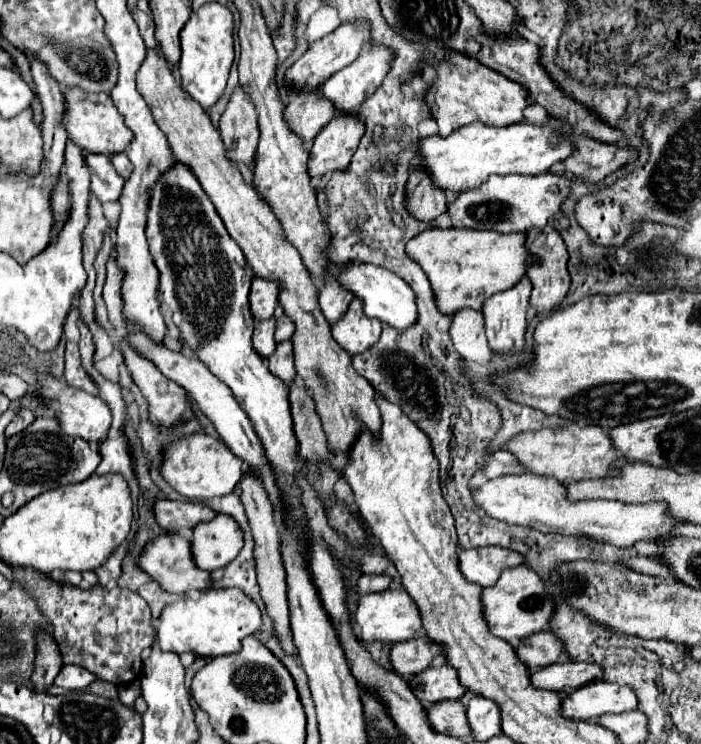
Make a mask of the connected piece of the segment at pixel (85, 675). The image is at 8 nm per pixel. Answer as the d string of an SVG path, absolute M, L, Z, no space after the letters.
M70 664L70 666L62 666L54 684L60 688L86 688L94 680L96 680L96 676L90 674L88 670L84 670L82 666Z

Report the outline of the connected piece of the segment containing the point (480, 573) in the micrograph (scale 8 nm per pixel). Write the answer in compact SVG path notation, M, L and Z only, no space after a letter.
M486 546L486 548L470 548L462 550L458 556L460 572L468 582L474 582L482 588L494 586L500 578L502 568L524 564L520 552L510 552L508 548Z

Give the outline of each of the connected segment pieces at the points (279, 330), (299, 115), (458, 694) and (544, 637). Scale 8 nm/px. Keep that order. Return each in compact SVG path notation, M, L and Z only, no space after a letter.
M284 314L276 320L276 342L284 342L290 340L294 334L294 322Z
M318 92L298 94L296 100L286 106L288 124L304 142L312 140L334 116L334 108L330 108L326 100L318 100Z
M444 664L440 668L426 668L424 672L410 678L412 692L418 700L426 702L442 702L442 700L458 700L466 694L458 680L458 670Z
M544 630L524 638L522 644L516 648L516 654L530 668L536 668L536 666L544 668L548 664L558 662L558 656L562 654L562 640L558 640L554 632Z

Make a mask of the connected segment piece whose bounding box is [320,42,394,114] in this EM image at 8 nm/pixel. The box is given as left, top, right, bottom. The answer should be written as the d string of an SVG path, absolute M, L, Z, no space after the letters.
M372 42L366 50L362 50L362 54L358 56L358 60L354 60L354 64L348 64L346 68L342 68L342 72L336 72L334 76L330 76L330 80L326 80L326 84L322 84L322 88L320 88L322 96L332 100L334 106L338 108L338 112L356 114L360 104L370 94L374 94L378 84L382 84L382 80L390 72L392 62L394 62L394 50L386 48L384 44L374 44Z

